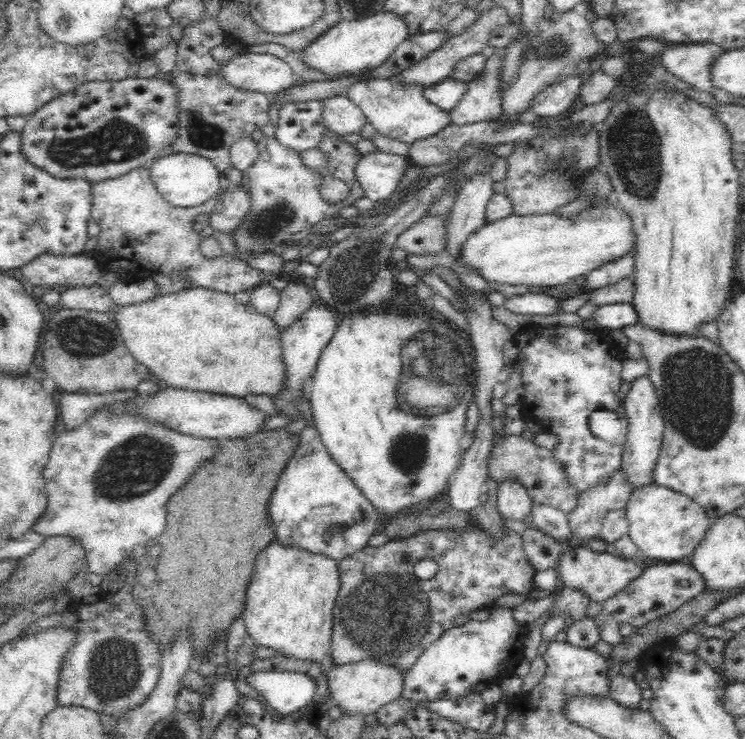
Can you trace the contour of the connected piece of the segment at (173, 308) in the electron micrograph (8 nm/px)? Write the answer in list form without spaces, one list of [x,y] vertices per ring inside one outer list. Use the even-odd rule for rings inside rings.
[[[200,286],[182,288],[182,290],[170,292],[170,294],[158,294],[158,296],[150,298],[150,300],[144,300],[144,302],[138,302],[138,304],[126,304],[126,306],[114,304],[114,306],[108,310],[108,314],[113,318],[113,324],[116,324],[127,352],[130,352],[130,355],[139,364],[146,366],[146,369],[153,374],[154,379],[161,384],[188,391],[208,392],[240,398],[249,394],[268,394],[268,396],[274,397],[283,390],[286,373],[284,373],[285,367],[282,359],[281,332],[279,332],[279,329],[270,317],[260,314],[250,304],[238,303],[234,295],[228,292],[218,292],[217,290],[202,288]]]

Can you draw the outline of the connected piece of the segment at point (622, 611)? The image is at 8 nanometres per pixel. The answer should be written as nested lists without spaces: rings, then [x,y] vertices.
[[[687,559],[680,562],[651,562],[620,592],[602,603],[600,612],[592,619],[600,631],[602,642],[618,644],[622,637],[619,631],[622,623],[628,622],[631,626],[640,628],[648,620],[656,620],[674,612],[702,591],[704,591],[704,579],[692,570]]]

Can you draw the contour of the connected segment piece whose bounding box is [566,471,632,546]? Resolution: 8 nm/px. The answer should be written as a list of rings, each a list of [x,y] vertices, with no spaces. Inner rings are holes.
[[[614,471],[605,483],[580,494],[577,504],[566,513],[572,531],[571,542],[582,546],[582,542],[600,536],[608,512],[624,509],[631,492],[632,487],[626,482],[626,477],[620,471]]]

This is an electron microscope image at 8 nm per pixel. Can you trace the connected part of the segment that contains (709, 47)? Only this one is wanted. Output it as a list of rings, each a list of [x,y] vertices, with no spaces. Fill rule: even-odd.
[[[712,43],[675,44],[660,56],[666,71],[687,83],[690,88],[708,92],[710,64],[712,64],[714,56],[718,56],[722,52],[726,52],[724,47]]]

